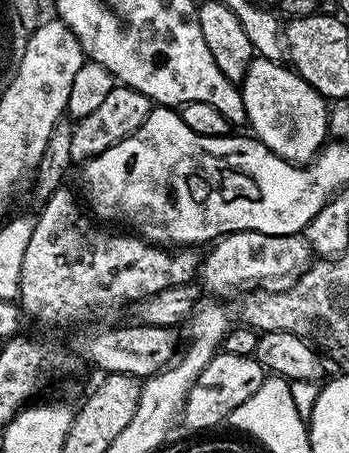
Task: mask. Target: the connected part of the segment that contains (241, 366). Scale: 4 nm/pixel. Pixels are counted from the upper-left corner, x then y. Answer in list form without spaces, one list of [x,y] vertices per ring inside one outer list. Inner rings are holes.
[[[225,349],[219,350],[213,357],[212,361],[207,365],[207,367],[202,370],[200,373],[200,377],[196,377],[190,385],[190,390],[186,393],[186,401],[185,404],[180,412],[180,423],[183,423],[184,426],[187,427],[190,431],[202,431],[198,433],[206,433],[206,430],[209,429],[210,426],[213,425],[214,422],[217,421],[218,415],[222,421],[226,421],[231,413],[233,413],[234,410],[239,409],[240,405],[244,404],[244,401],[247,401],[248,398],[252,397],[254,393],[258,389],[260,389],[261,385],[265,380],[267,379],[268,371],[267,368],[263,365],[261,361],[259,361],[258,358],[256,358],[254,355],[249,355],[248,357],[236,357],[236,353],[228,353]]]

